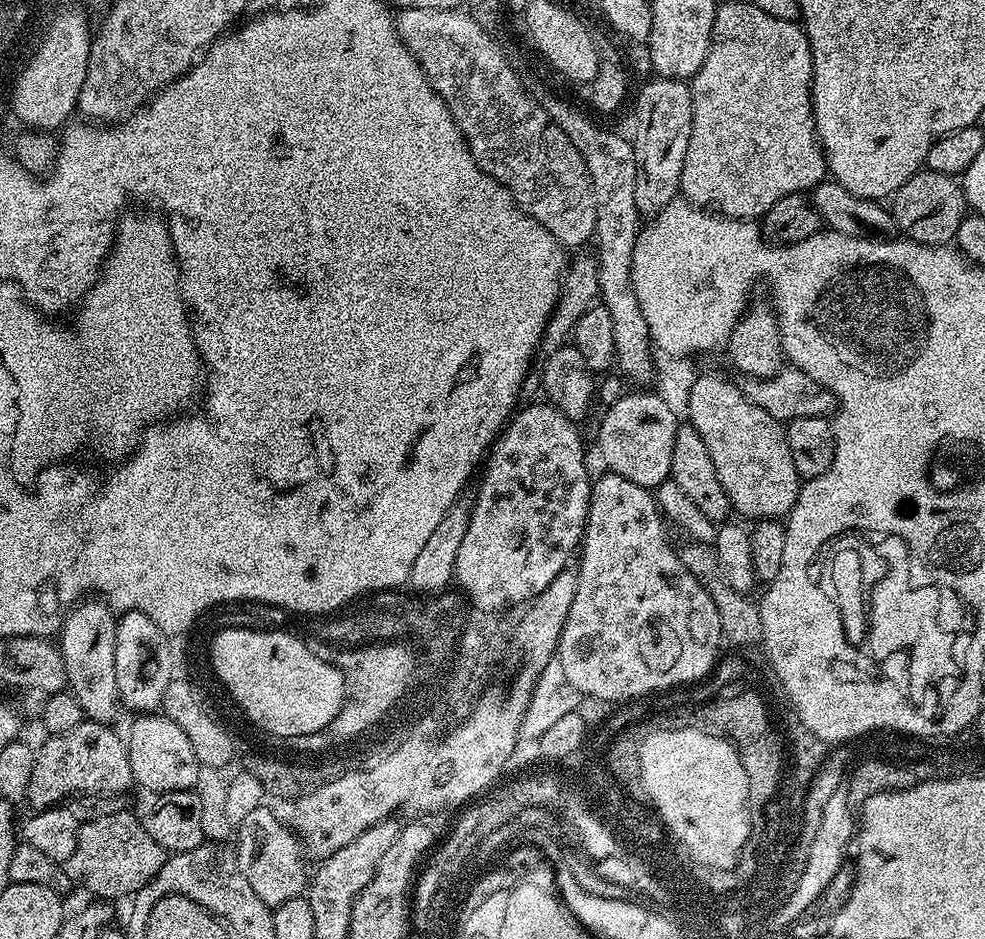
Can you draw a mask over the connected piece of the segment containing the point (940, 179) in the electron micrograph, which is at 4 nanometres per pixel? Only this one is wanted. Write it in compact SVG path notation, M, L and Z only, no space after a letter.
M927 170L915 172L898 191L892 193L890 211L897 229L915 244L951 245L958 234L958 226L966 215L966 201L961 181L955 176Z

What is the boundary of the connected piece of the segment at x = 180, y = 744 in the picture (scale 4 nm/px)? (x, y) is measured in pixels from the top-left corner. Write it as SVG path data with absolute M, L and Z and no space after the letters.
M163 714L137 715L131 721L130 742L126 747L132 778L137 785L141 784L142 787L149 788L150 791L156 792L155 794L186 792L197 787L200 764L194 758L194 750L186 739L186 734L182 734L182 730L178 730L178 726L174 726L174 722L170 722L170 718L166 718Z

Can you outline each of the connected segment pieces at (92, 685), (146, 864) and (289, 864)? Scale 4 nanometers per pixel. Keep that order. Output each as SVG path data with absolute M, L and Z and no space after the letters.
M100 600L83 601L75 605L63 619L58 647L68 675L67 687L78 698L85 717L97 724L108 724L117 719L120 699L115 678L116 626L118 623L111 607Z
M131 811L107 815L81 824L78 830L78 846L66 862L68 877L73 885L93 892L93 897L104 902L117 902L123 896L135 897L162 870L166 853L150 834L146 834L143 819L138 815L131 816Z
M261 806L251 814L246 814L246 818L239 821L238 828L240 833L234 843L236 861L254 894L258 894L258 898L262 898L262 902L273 910L282 902L290 902L290 898L305 895L310 876L304 873L306 856L293 829L289 825L287 828L268 806Z

